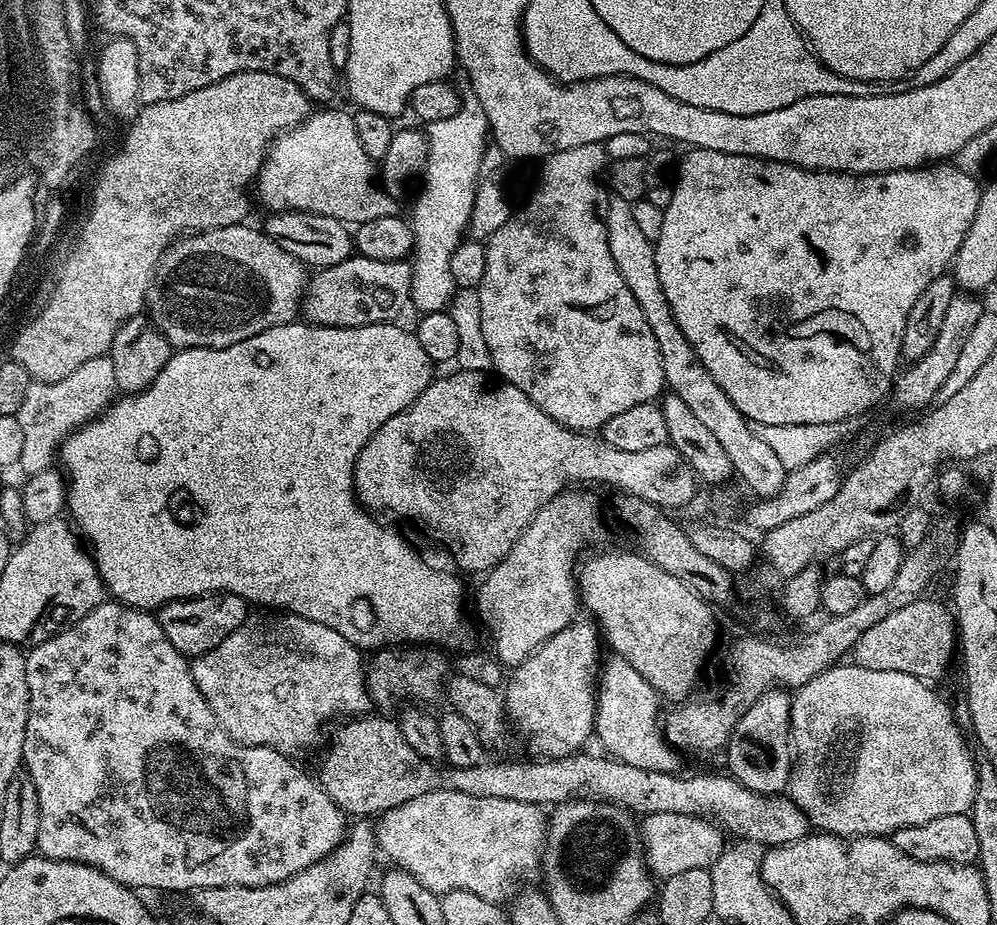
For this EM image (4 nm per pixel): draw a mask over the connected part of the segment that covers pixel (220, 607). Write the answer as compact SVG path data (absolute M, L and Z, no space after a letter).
M229 592L195 596L189 600L172 600L158 609L158 619L166 638L170 638L174 650L189 658L206 654L206 650L214 650L214 646L218 646L222 638L230 638L230 634L234 634L234 630L238 630L238 626L242 626L249 615L248 601Z

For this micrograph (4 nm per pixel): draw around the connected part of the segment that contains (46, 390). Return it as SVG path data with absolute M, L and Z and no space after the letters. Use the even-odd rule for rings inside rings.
M109 355L90 358L90 362L82 362L82 366L74 370L74 374L66 374L66 378L58 382L32 383L30 390L26 390L22 410L18 410L15 414L18 423L22 425L23 435L19 471L22 470L24 474L32 476L53 467L64 439L76 429L96 419L113 400L117 399L117 396L114 364Z

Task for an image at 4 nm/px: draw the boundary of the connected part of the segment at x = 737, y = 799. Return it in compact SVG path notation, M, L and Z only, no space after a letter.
M365 714L348 718L332 736L324 757L320 760L318 779L320 784L334 798L336 805L352 818L376 818L389 812L392 808L402 806L402 802L410 802L410 798L422 798L422 794L454 790L462 794L474 794L474 798L510 798L527 804L555 806L566 800L587 798L605 804L615 804L633 814L686 814L702 816L705 820L714 821L717 828L741 840L749 840L765 849L777 848L780 844L798 842L809 835L810 825L804 812L784 794L760 796L756 792L733 780L731 775L724 776L684 776L676 772L655 772L642 770L638 766L622 764L619 760L607 755L584 756L573 754L555 758L536 758L533 764L488 764L482 762L473 768L453 768L444 766L440 769L433 761L422 758L406 738L402 738L402 730L395 719L387 720L377 714Z

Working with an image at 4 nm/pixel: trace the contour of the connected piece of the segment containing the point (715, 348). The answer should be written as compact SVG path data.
M693 148L685 151L685 156L680 160L680 169L674 172L674 183L672 185L672 197L670 206L664 208L662 218L662 234L654 241L656 249L656 265L658 266L658 282L662 282L662 290L666 290L666 302L670 304L670 310L674 314L674 322L686 336L686 342L694 348L694 354L706 366L710 372L710 378L722 386L726 392L726 398L738 406L738 410L744 415L745 420L752 424L769 424L770 426L802 426L803 424L837 424L843 420L852 420L863 412L871 410L875 404L880 404L892 391L892 381L897 375L896 363L901 363L900 347L902 346L903 327L906 326L907 315L918 296L926 290L930 282L934 282L940 276L949 271L950 265L956 259L956 252L962 246L962 238L966 238L966 230L970 230L970 222L974 222L974 214L978 211L978 198L980 197L981 185L977 177L970 174L962 174L951 163L937 162L923 168L903 168L897 172L869 172L867 174L853 174L850 172L817 172L811 168L799 168L793 164L783 164L777 160L763 160L757 156L743 156L742 154L722 154L718 150L706 150L705 148Z

